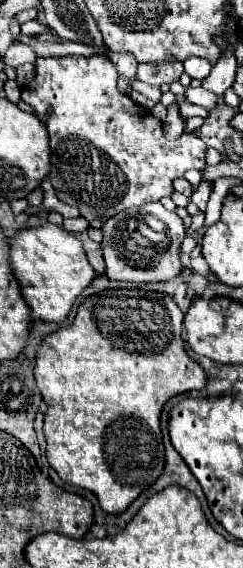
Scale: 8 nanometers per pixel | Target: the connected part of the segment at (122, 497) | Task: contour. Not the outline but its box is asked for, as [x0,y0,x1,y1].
[34,288,206,514]

